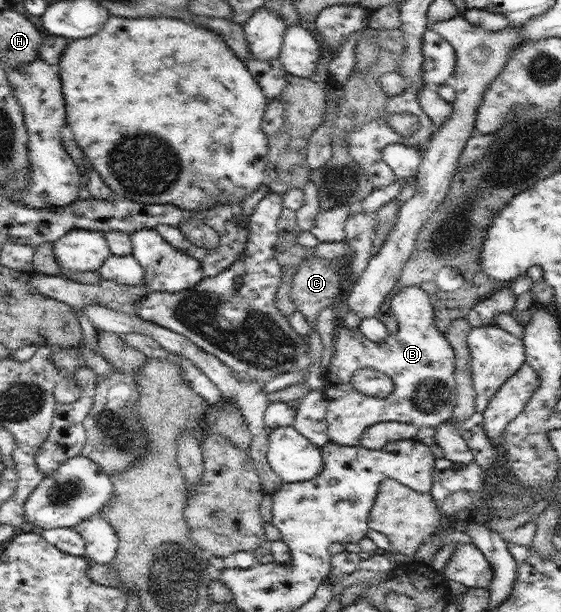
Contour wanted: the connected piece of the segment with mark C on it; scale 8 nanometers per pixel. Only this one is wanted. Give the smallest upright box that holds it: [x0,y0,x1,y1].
[291,250,341,331]

